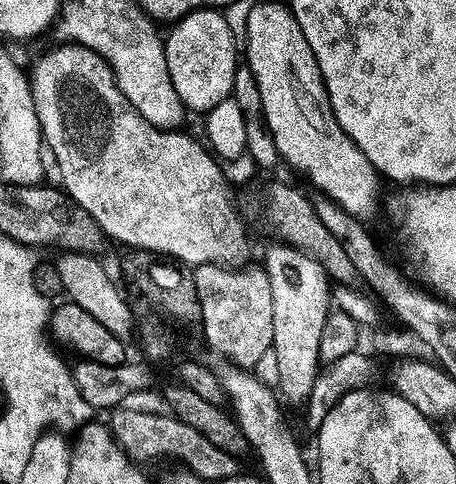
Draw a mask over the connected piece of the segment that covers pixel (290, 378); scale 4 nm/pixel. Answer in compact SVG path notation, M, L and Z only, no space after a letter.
M274 244L264 251L261 261L262 268L267 270L269 287L273 291L273 372L278 396L284 402L287 400L289 404L299 407L306 402L321 370L319 348L321 335L333 309L332 284L321 263L317 263L300 249L294 249L292 245Z

